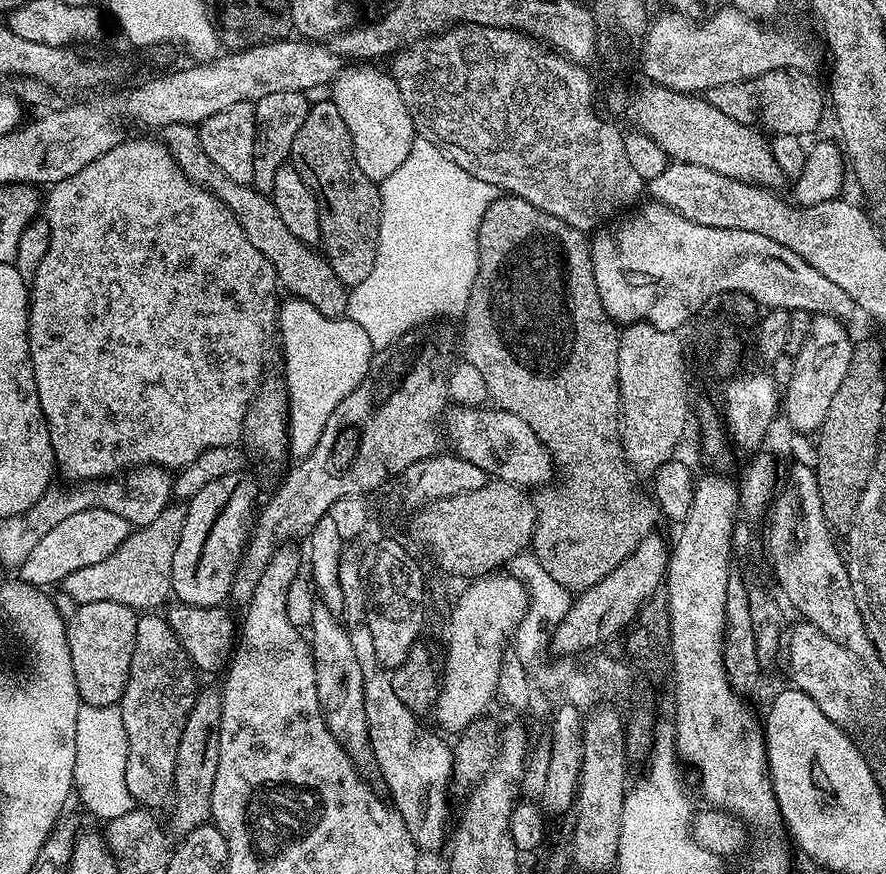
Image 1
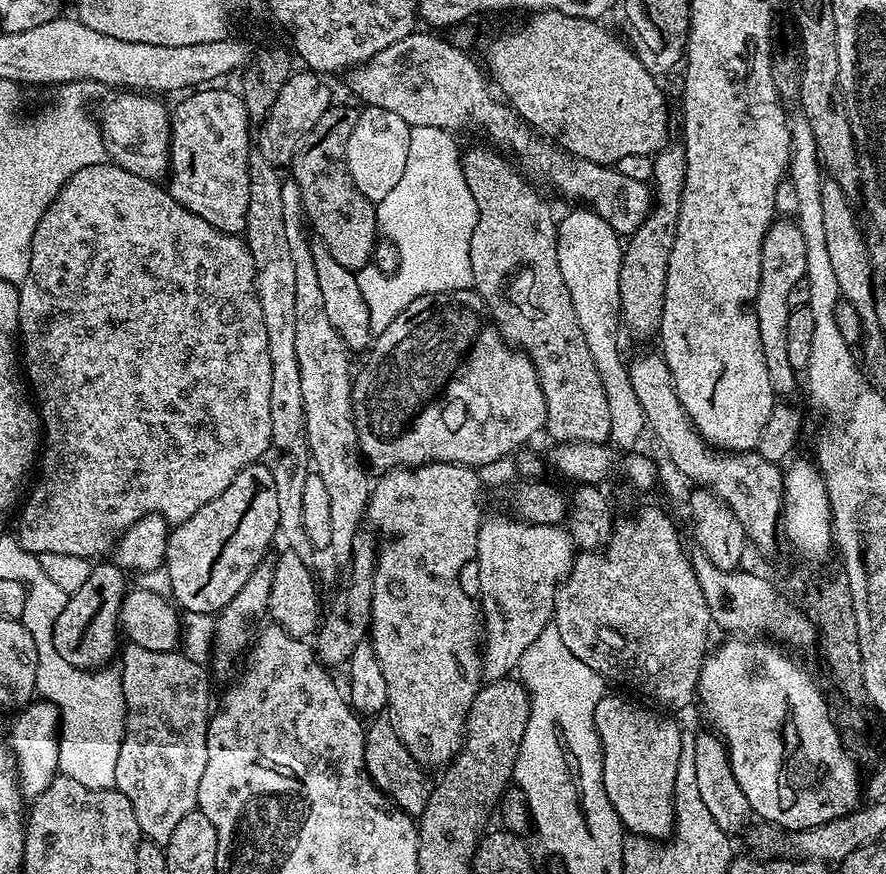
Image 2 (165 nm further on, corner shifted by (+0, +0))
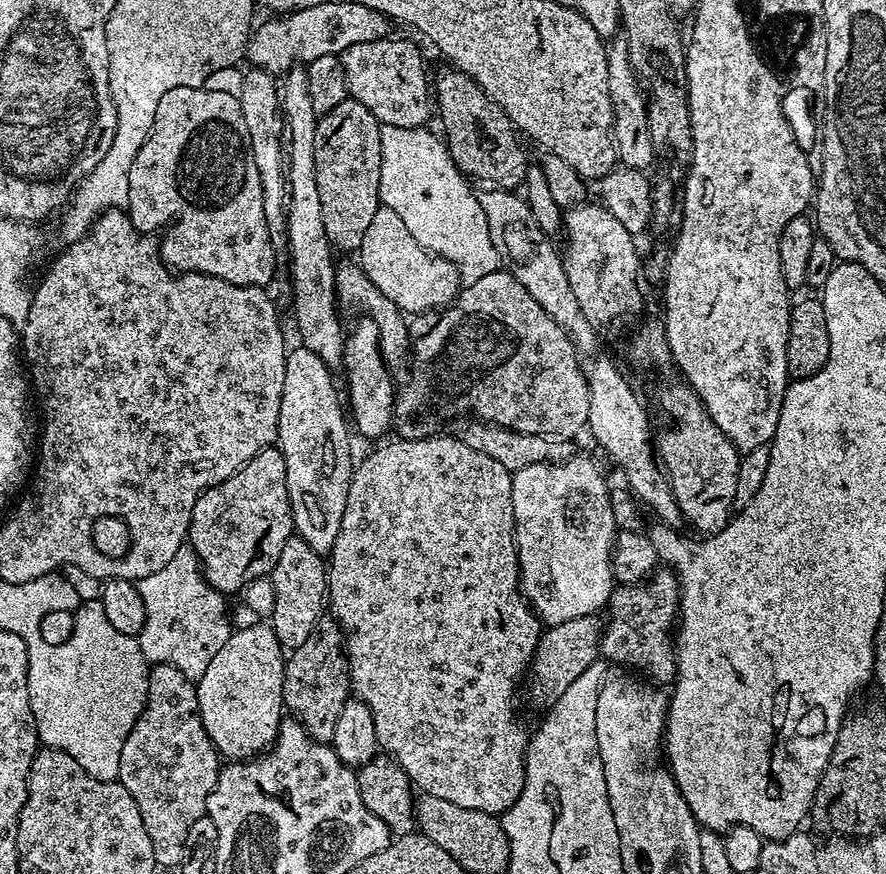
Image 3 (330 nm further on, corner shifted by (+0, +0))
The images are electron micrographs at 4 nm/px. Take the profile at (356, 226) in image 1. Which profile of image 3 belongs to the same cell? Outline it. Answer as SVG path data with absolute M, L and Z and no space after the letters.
M346 99L317 119L314 134L314 178L318 178L318 198L322 201L322 226L326 226L328 243L333 249L344 252L359 249L362 238L369 228L380 203L380 126L375 114L366 110L362 102Z

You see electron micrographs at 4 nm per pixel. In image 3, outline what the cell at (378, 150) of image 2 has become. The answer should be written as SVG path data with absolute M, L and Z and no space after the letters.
M383 206L376 211L369 228L366 229L358 255L360 255L358 263L364 269L366 278L370 278L370 282L374 282L374 286L378 286L378 290L382 290L382 294L386 294L386 298L390 298L390 302L394 302L404 314L439 310L445 304L452 303L456 298L456 293L462 287L459 270L449 260L437 258L428 249L418 244L414 234L410 234L410 230L406 230L406 222L402 222L402 218L398 218L398 214L394 210Z

